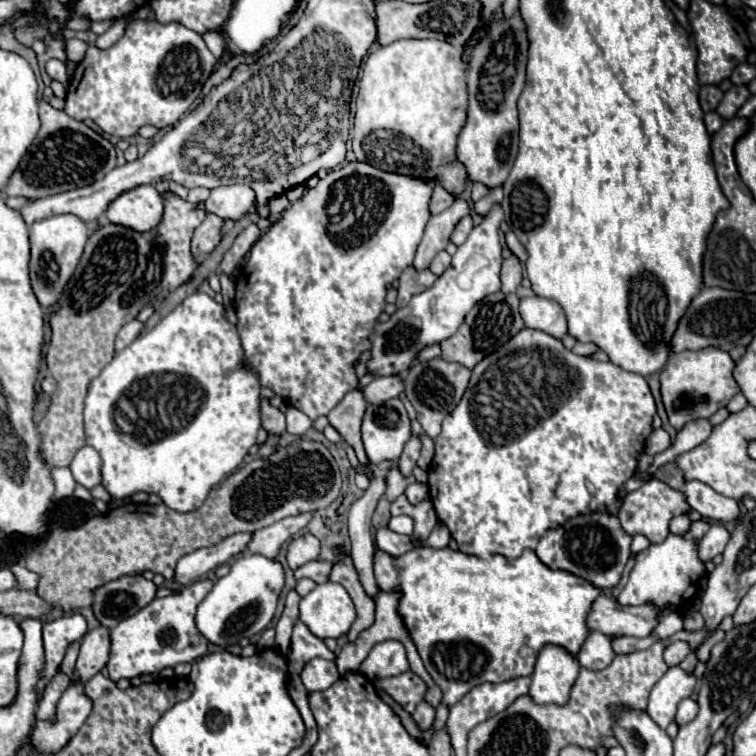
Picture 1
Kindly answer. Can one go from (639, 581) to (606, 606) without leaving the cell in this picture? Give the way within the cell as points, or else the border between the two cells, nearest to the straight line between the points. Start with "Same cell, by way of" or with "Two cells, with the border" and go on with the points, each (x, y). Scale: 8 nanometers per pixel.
Two cells, with the border (617, 599), (617, 601), (622, 606), (639, 606), (640, 604), (646, 602), (655, 602), (662, 609), (662, 615)

